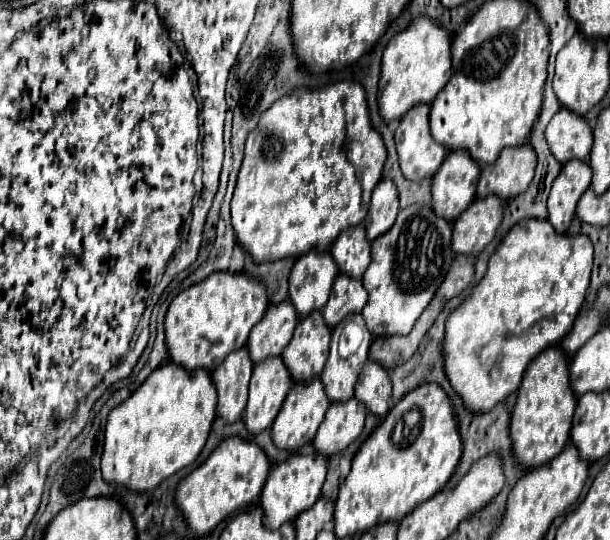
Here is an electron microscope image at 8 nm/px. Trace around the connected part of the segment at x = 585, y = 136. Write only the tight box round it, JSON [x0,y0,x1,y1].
[546,108,594,164]

